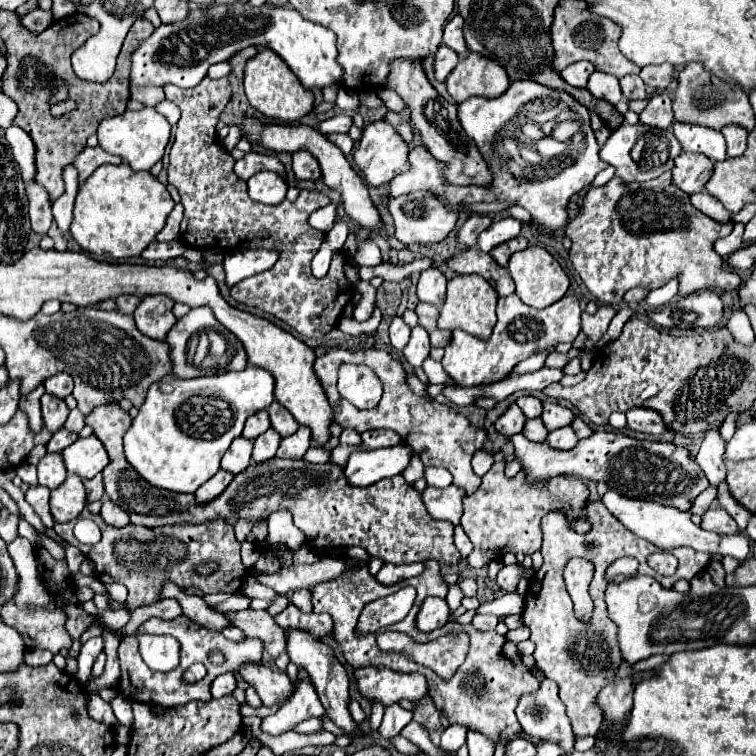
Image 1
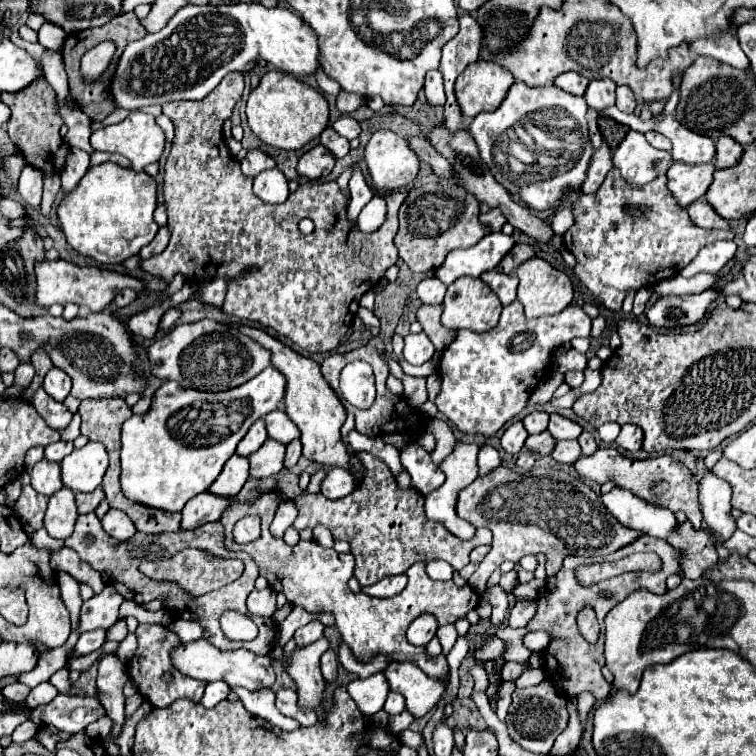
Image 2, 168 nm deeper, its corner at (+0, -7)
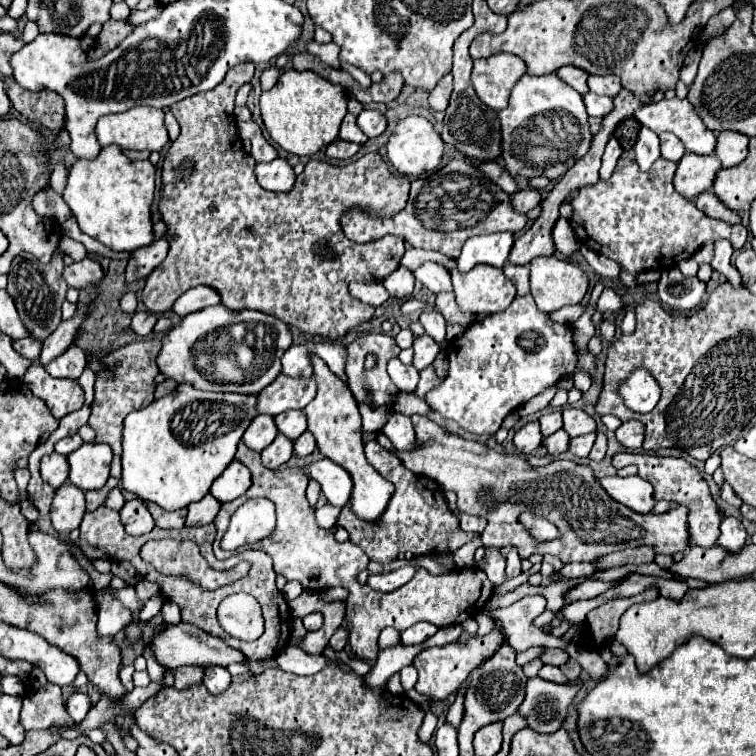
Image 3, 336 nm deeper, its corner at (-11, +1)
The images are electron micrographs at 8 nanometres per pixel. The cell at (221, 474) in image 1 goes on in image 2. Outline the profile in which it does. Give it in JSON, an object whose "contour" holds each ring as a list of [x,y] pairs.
{"contour":[[[200,493],[188,501],[182,509],[182,529],[196,529],[200,525],[212,523],[220,519],[220,513],[224,511],[224,505],[228,505],[230,499],[216,497],[212,493]]]}

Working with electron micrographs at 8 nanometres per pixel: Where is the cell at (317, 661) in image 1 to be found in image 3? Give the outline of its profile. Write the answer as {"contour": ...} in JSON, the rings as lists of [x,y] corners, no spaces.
{"contour":[[[341,627],[341,629],[337,629],[337,631],[335,631],[335,635],[331,637],[329,647],[331,647],[333,651],[343,651],[343,649],[345,649],[345,645],[347,645],[347,631]]]}

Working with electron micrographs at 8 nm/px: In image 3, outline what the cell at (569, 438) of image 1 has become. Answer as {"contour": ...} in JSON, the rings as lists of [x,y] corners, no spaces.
{"contour":[[[589,433],[589,435],[579,435],[575,439],[569,441],[569,451],[577,457],[587,457],[591,447],[595,443],[595,433]]]}

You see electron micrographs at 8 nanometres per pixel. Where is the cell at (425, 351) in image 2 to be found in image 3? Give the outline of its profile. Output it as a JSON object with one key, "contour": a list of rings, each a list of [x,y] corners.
{"contour":[[[423,333],[413,341],[413,349],[415,349],[415,357],[413,357],[413,367],[415,369],[425,369],[433,363],[433,359],[443,351],[443,345],[437,343],[431,335]]]}

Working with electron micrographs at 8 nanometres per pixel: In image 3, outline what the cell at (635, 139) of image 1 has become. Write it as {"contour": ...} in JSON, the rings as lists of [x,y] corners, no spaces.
{"contour":[[[643,127],[637,137],[637,143],[633,145],[633,151],[635,151],[635,161],[637,161],[639,169],[643,169],[643,171],[651,169],[651,165],[661,157],[657,133]]]}

